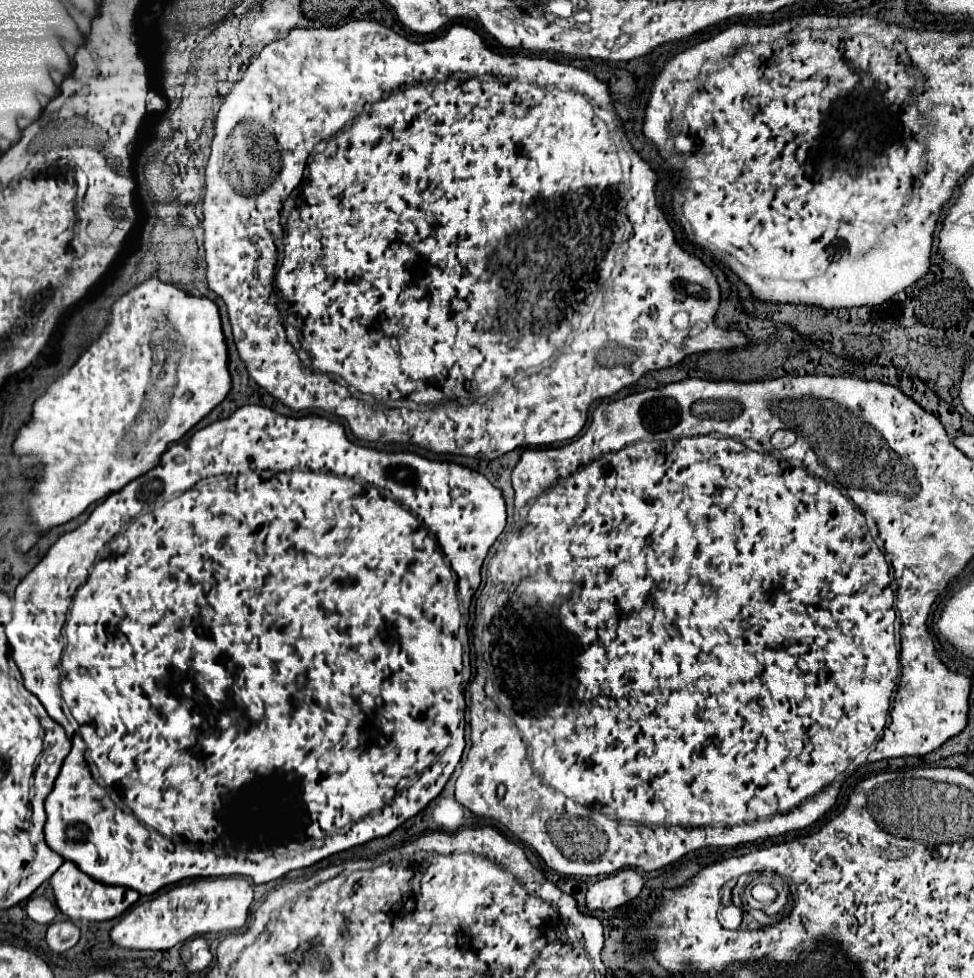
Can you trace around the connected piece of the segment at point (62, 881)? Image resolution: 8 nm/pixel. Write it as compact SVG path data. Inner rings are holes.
M63 862L59 866L59 870L49 878L49 884L53 888L59 910L65 916L69 916L71 920L105 922L105 920L119 918L121 914L125 914L131 908L131 904L125 900L125 894L133 894L133 892L129 892L123 886L107 886L103 882L97 882L97 880L89 878L87 874L83 874L73 862Z

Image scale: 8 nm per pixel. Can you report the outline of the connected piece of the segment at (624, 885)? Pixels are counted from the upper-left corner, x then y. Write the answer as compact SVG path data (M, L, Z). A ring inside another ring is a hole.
M627 868L613 876L607 876L587 890L587 906L589 910L609 910L619 908L625 902L639 896L645 880L639 872Z

